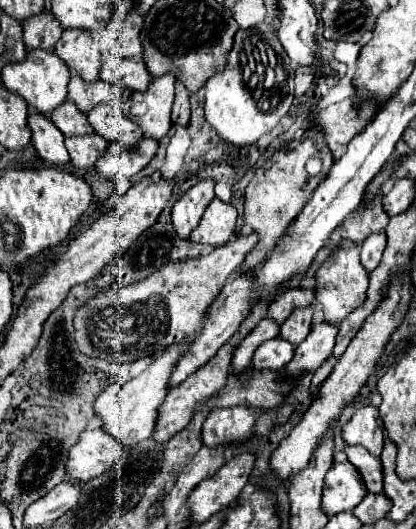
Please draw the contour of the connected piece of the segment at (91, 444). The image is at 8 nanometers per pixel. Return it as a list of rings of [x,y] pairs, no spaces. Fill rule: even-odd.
[[[100,428],[82,432],[78,444],[70,448],[66,460],[66,478],[72,484],[88,482],[96,476],[102,476],[126,454],[128,450],[122,450],[118,442]]]

